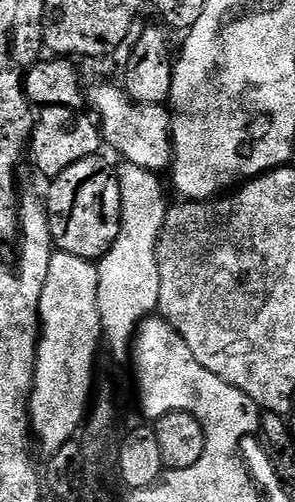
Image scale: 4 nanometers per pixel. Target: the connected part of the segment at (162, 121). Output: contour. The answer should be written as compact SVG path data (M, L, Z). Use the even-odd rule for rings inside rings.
M107 81L88 84L85 101L88 106L92 105L90 108L101 126L104 142L112 145L124 162L154 171L166 170L170 166L173 156L171 113L166 104L139 105L118 84L110 85Z

